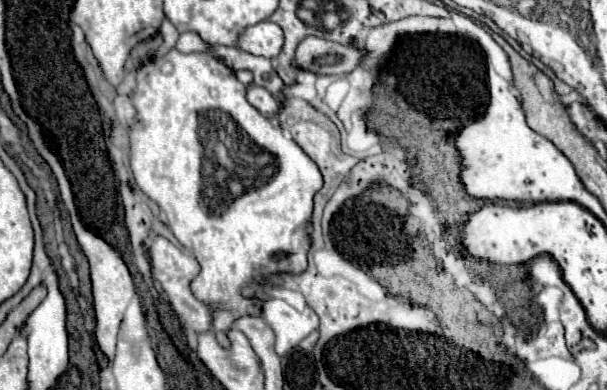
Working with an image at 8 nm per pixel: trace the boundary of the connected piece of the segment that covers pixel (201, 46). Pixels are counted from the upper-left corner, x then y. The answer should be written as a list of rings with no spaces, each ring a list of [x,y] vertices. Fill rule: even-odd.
[[[180,33],[176,49],[180,53],[194,53],[194,51],[206,51],[206,43],[202,43],[202,39],[198,39],[198,35],[194,33]]]

